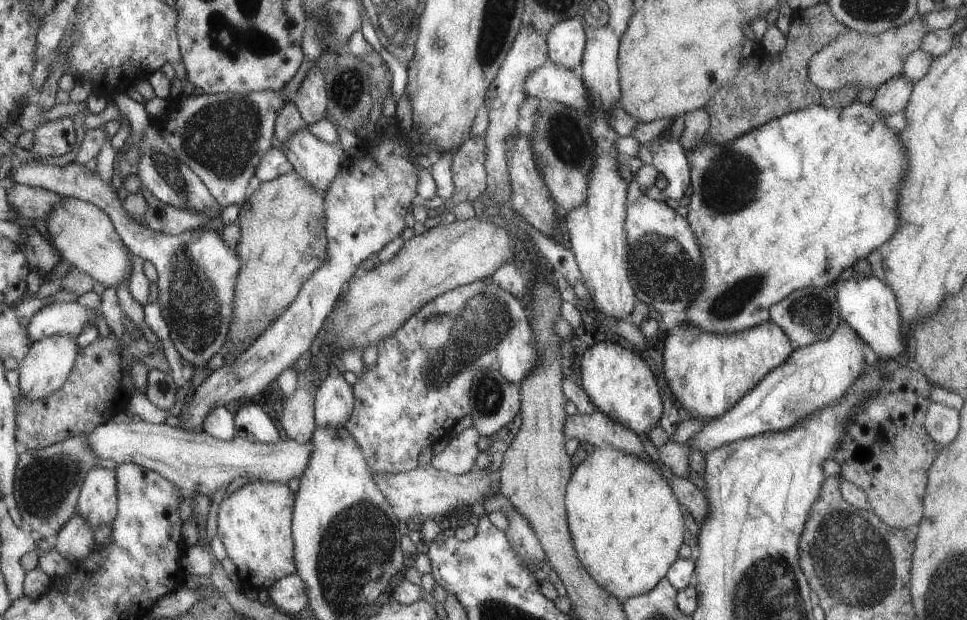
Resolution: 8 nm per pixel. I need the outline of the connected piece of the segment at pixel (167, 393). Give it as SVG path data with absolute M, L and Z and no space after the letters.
M148 369L144 394L151 404L161 410L172 408L176 390L176 384L169 371Z

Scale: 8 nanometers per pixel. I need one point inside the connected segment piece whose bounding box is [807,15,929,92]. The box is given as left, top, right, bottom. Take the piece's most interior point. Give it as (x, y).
(867, 60)

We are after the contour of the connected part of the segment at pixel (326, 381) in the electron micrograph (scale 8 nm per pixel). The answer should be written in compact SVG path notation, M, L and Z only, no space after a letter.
M329 371L315 392L316 426L344 426L349 418L354 396L347 382L335 371Z

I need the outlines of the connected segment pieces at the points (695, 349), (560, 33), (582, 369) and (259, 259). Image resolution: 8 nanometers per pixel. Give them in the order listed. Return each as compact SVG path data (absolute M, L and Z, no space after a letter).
M771 320L731 334L705 332L685 321L667 332L661 354L663 374L690 418L719 418L792 354L788 336Z
M571 17L554 24L545 35L545 38L548 45L548 59L553 64L571 70L580 64L582 59L581 52L583 52L583 44L586 43L586 36L583 36L583 28L577 17Z
M609 340L597 341L583 353L578 366L581 389L597 411L605 413L613 422L632 430L636 435L657 426L663 414L661 384L657 384L657 372L649 364L631 352Z
M295 171L260 182L256 190L249 192L235 221L240 228L240 238L234 248L240 257L241 268L236 276L236 302L232 304L229 340L244 342L246 338L257 338L267 330L271 322L296 298L304 282L324 263L326 220L323 218L321 195Z

